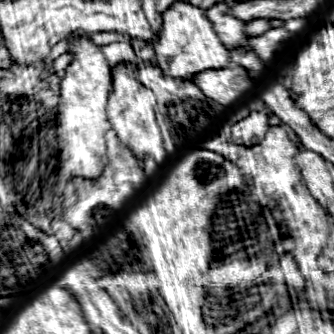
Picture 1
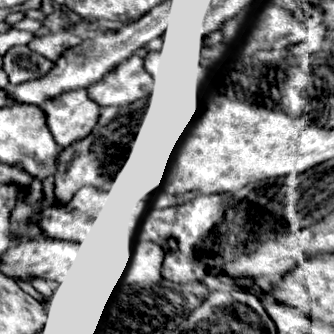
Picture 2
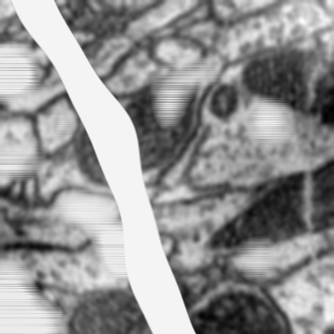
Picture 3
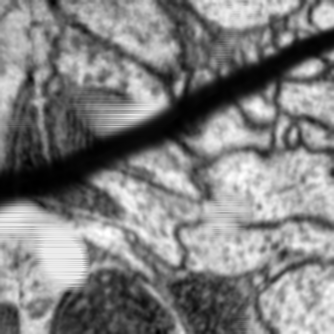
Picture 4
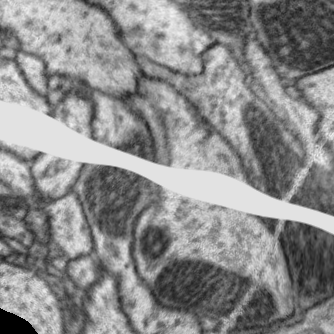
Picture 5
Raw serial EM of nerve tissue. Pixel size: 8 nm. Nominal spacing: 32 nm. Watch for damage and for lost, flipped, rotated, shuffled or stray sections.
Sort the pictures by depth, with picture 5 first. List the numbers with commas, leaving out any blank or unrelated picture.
5, 4, 3, 2, 1

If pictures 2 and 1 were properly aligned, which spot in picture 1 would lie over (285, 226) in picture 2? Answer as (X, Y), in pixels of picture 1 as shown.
(103, 273)

